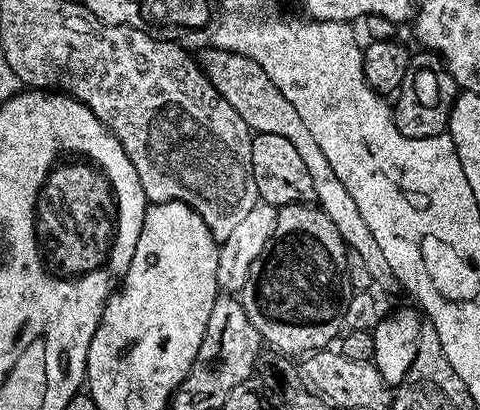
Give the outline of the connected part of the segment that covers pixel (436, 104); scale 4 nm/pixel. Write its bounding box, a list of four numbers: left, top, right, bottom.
[391,49,459,139]

